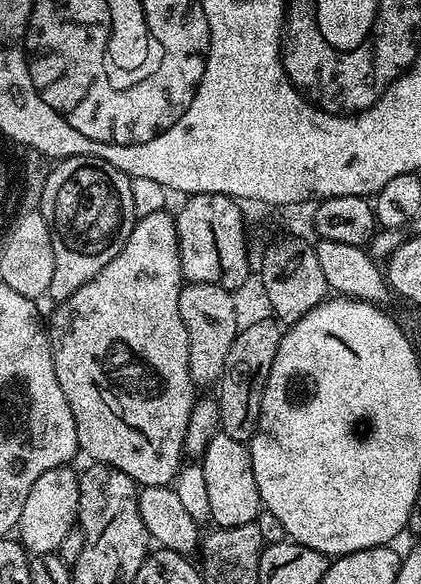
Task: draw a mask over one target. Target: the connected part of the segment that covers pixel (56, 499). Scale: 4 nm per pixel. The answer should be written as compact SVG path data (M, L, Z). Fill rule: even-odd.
M65 465L42 473L42 477L34 481L29 496L26 497L18 524L18 539L33 556L57 552L66 533L77 526L80 480L77 472L75 470L72 472L72 469L71 466Z

